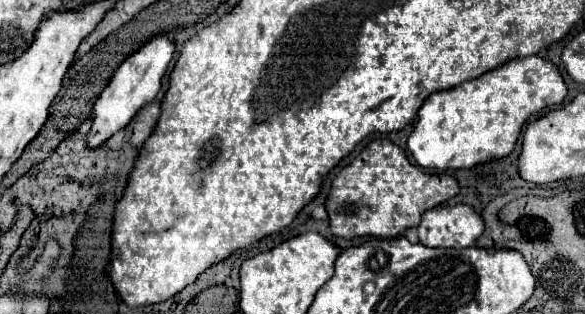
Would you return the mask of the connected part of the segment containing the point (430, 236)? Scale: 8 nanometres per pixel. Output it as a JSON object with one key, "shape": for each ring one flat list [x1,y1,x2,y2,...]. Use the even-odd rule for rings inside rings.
{"shape":[[469,205,435,207,423,215,417,231,425,247,465,249,483,233,483,219]]}

